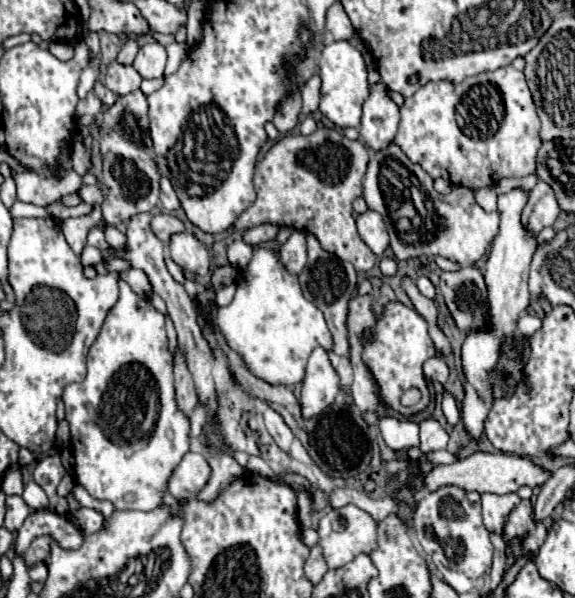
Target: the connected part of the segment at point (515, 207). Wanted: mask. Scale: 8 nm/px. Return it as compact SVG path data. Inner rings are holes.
M512 190L510 194L498 196L498 210L500 210L500 232L492 242L490 256L486 260L486 290L488 290L488 328L486 330L474 330L466 334L466 340L462 344L461 359L462 372L464 372L464 398L462 398L462 424L470 438L480 440L484 434L484 420L492 408L494 402L494 382L492 374L498 364L498 358L502 356L502 346L514 336L516 322L522 312L526 312L530 304L530 292L528 292L528 270L530 270L530 258L536 250L536 240L526 232L526 228L520 222L522 206L526 204L528 192L524 190Z

